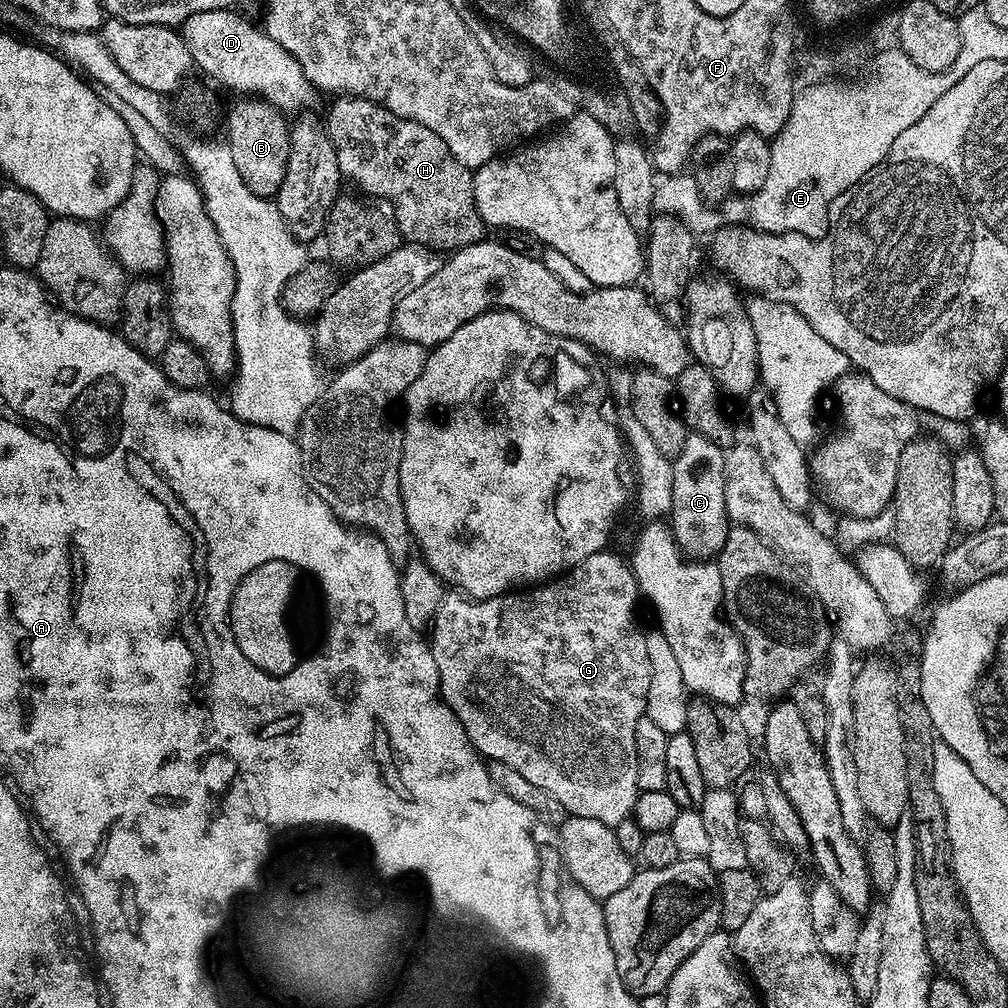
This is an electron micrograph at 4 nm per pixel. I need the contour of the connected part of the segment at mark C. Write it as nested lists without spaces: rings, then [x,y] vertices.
[[[689,431],[686,442],[682,442],[682,450],[672,460],[674,490],[670,527],[676,544],[689,558],[707,561],[719,557],[728,537],[730,521],[726,508],[725,455],[725,449],[714,446],[710,438]]]

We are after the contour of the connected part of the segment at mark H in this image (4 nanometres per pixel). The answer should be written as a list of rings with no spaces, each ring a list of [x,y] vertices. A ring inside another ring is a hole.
[[[337,95],[336,100],[328,108],[328,124],[326,120],[326,131],[330,142],[336,151],[336,161],[340,167],[340,175],[345,181],[353,180],[357,184],[359,191],[369,198],[379,198],[381,200],[389,200],[396,208],[396,221],[398,222],[398,230],[401,237],[405,241],[414,244],[423,244],[425,248],[433,250],[455,250],[463,248],[466,244],[477,244],[486,236],[486,225],[482,217],[478,214],[476,203],[474,202],[474,182],[472,181],[473,169],[462,166],[462,162],[458,162],[458,158],[454,158],[454,154],[450,154],[450,150],[446,146],[446,142],[442,142],[442,138],[438,138],[438,134],[434,134],[434,130],[426,130],[426,126],[422,126],[413,120],[402,118],[398,114],[394,114],[390,110],[386,110],[380,104],[374,103],[373,100],[363,100],[360,96],[341,96]]]

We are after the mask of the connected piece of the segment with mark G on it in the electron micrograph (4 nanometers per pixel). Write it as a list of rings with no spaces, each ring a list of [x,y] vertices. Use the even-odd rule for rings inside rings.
[[[612,550],[598,554],[590,554],[586,562],[569,570],[539,586],[527,590],[513,590],[502,596],[489,600],[473,600],[471,596],[459,591],[445,591],[442,602],[436,611],[436,617],[431,622],[430,643],[434,654],[434,663],[438,665],[440,679],[440,696],[454,710],[458,722],[466,730],[470,742],[476,747],[481,757],[488,760],[506,762],[513,770],[518,770],[522,778],[534,782],[546,794],[554,794],[558,802],[574,816],[594,818],[603,824],[616,825],[618,822],[632,816],[632,808],[636,797],[640,795],[638,786],[638,745],[634,743],[634,726],[638,726],[638,718],[646,715],[644,699],[650,694],[650,650],[647,635],[636,625],[636,600],[638,589],[632,573],[631,563],[620,556],[615,556]]]

